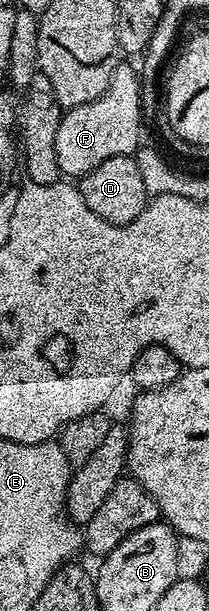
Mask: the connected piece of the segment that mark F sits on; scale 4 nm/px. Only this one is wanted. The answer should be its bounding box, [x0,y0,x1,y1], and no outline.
[55,62,143,178]

